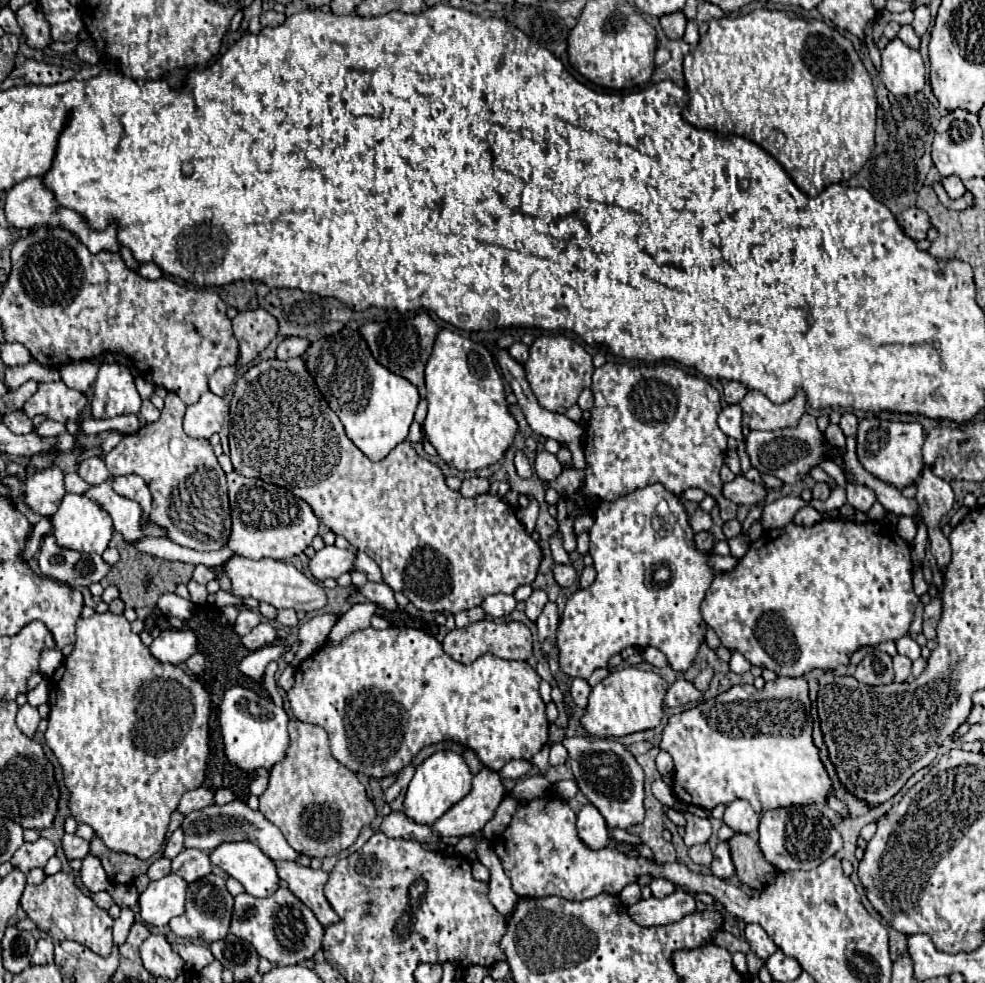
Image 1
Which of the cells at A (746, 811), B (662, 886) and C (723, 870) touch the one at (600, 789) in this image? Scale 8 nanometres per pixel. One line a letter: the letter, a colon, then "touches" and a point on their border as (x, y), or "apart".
A: apart
B: apart
C: apart

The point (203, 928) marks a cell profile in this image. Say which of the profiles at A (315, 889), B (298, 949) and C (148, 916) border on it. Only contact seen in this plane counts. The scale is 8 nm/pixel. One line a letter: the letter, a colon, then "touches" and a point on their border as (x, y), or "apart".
A: apart
B: touches (231, 914)
C: touches (185, 906)

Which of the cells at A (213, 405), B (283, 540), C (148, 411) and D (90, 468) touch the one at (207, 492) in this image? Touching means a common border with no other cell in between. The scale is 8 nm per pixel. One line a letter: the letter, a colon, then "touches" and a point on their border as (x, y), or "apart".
A: touches (184, 430)
B: touches (229, 508)
C: touches (156, 420)
D: touches (106, 467)

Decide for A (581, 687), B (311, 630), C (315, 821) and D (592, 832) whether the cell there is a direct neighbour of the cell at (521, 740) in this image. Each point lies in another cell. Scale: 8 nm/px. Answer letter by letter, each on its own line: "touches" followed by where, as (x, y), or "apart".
A: apart
B: touches (311, 653)
C: touches (329, 742)
D: apart

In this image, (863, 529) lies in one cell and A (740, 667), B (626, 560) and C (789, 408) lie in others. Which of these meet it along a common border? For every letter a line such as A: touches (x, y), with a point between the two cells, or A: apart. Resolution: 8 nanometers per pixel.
A: touches (743, 655)
B: touches (703, 599)
C: apart

